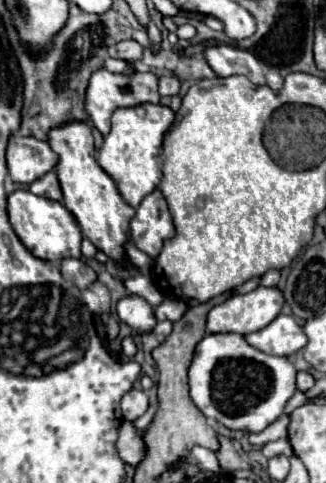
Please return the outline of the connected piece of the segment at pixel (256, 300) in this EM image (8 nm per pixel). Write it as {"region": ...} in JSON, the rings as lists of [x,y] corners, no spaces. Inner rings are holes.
{"region":[[[257,286],[247,294],[235,294],[215,306],[207,316],[207,332],[257,332],[273,322],[285,304],[279,288]]]}

